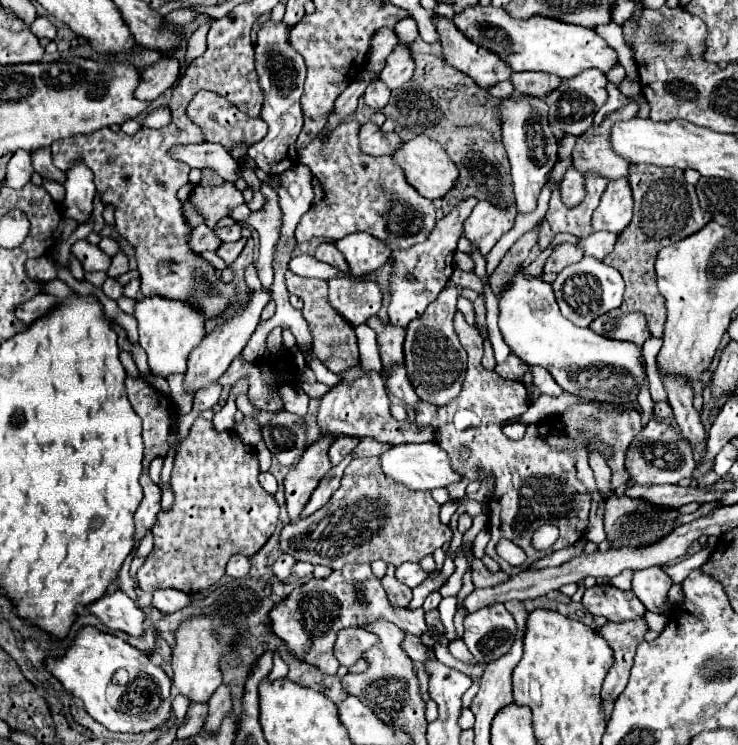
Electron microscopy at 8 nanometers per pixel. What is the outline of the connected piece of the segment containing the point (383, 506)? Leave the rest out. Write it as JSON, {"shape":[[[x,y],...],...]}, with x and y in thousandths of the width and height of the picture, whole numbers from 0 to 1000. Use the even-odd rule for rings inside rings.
{"shape":[[[481,615],[462,642],[459,658],[449,666],[440,682],[430,685],[419,695],[408,695],[394,701],[381,714],[381,738],[394,744],[400,752],[438,757],[449,765],[459,765],[467,757],[478,754],[508,754],[522,752],[530,760],[541,760],[546,754],[568,754],[579,744],[587,744],[589,736],[598,736],[611,725],[611,709],[595,701],[595,677],[584,668],[584,660],[562,660],[549,655],[549,650],[538,650],[538,644],[527,644],[519,636],[514,615]]]}

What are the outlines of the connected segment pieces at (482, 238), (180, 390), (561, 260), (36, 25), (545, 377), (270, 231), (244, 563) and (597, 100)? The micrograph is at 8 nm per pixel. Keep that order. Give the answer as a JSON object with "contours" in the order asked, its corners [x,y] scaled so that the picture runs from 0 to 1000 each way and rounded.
{"contours":[[[[649,271],[627,301],[627,317],[644,330],[654,344],[673,328],[673,322],[695,306],[698,282],[679,282],[663,271]]],[[[232,502],[225,506],[229,515],[232,533],[243,557],[256,554],[262,545],[260,529],[248,518],[249,505],[244,502]]],[[[757,328],[749,333],[747,344],[738,352],[738,365],[752,365],[757,368],[766,357],[782,352],[790,346],[790,338],[779,328]]],[[[50,24],[45,32],[42,32],[42,40],[45,40],[45,46],[50,48],[50,51],[56,51],[56,48],[61,48],[61,51],[66,51],[66,54],[75,54],[75,48],[77,48],[77,38],[64,27],[64,24]]],[[[720,494],[720,502],[722,502],[722,515],[733,523],[733,529],[757,532],[763,526],[757,521],[757,515],[749,510],[749,505],[744,505],[744,499],[738,499],[738,494]]],[[[364,255],[359,258],[359,263],[364,266],[364,271],[359,274],[356,282],[351,285],[340,285],[337,293],[332,295],[340,306],[348,309],[351,314],[351,346],[346,352],[346,360],[348,360],[348,368],[351,368],[351,376],[359,387],[367,384],[370,379],[370,360],[367,360],[367,349],[370,349],[370,333],[373,333],[373,325],[378,319],[378,298],[381,298],[381,279],[375,274],[375,258]]],[[[318,744],[313,746],[310,757],[308,757],[308,773],[313,776],[327,776],[337,768],[337,749],[327,746],[327,744]]],[[[806,91],[787,97],[785,102],[766,107],[755,121],[749,121],[738,137],[744,142],[744,166],[749,172],[763,174],[766,180],[776,180],[776,183],[790,183],[801,166],[804,166],[804,156],[809,153],[809,148],[820,140],[822,134],[822,121],[820,121],[822,105],[820,99],[809,97]]]]}

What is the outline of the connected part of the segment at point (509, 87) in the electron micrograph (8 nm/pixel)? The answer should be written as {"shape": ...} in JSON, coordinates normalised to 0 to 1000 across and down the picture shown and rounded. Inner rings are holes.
{"shape":[[[684,107],[684,110],[679,110],[679,113],[665,115],[665,118],[663,118],[663,126],[671,129],[671,132],[690,132],[690,129],[695,126],[695,113],[692,113],[692,107]]]}

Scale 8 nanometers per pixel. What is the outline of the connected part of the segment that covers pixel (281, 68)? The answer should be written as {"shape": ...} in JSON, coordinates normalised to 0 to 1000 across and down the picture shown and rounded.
{"shape":[[[362,27],[354,32],[346,56],[346,94],[359,129],[354,158],[362,164],[364,177],[354,191],[335,201],[335,209],[340,209],[346,223],[362,234],[383,234],[389,226],[402,220],[400,188],[411,172],[408,126],[416,102],[413,81],[408,81],[408,72],[392,59],[392,38],[386,38],[386,30]]]}

